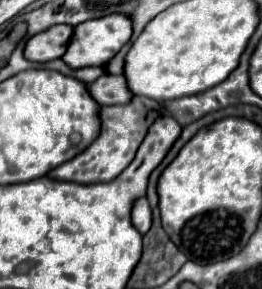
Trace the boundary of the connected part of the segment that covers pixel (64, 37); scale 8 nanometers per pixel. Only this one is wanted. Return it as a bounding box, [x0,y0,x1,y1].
[25,24,73,64]

